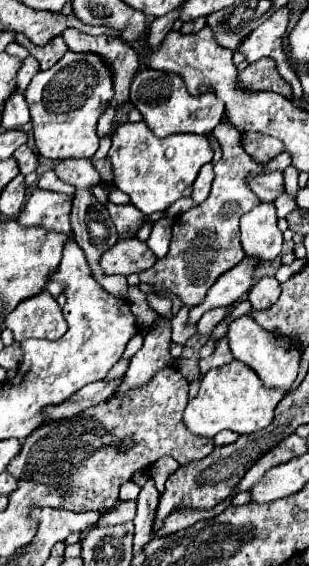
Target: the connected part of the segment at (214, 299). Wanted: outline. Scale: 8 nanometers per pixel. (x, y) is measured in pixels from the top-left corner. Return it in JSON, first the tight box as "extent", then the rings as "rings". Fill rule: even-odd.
{"extent":[189,257,263,325],"rings":[[[245,257],[239,265],[223,273],[223,277],[219,277],[219,281],[215,281],[215,285],[209,289],[207,297],[195,309],[189,311],[189,323],[195,325],[205,311],[217,307],[229,307],[241,295],[245,295],[253,285],[253,275],[261,263],[263,261],[257,257]]]}

